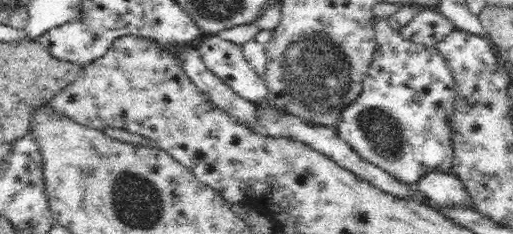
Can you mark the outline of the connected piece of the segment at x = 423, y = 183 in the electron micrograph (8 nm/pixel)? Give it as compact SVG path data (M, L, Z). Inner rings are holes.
M431 170L418 180L417 188L439 207L473 208L470 193L464 188L461 179L451 171Z

